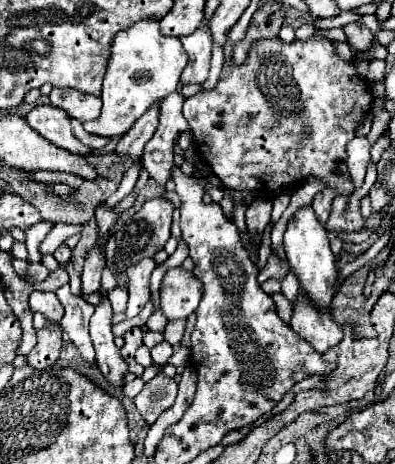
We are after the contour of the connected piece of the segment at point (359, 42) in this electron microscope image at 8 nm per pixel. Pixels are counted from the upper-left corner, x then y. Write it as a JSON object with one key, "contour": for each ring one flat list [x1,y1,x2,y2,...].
{"contour":[[350,23,344,27,346,33,346,41,354,51,366,51,370,49,372,43,372,35,370,29,366,29,362,23]]}

